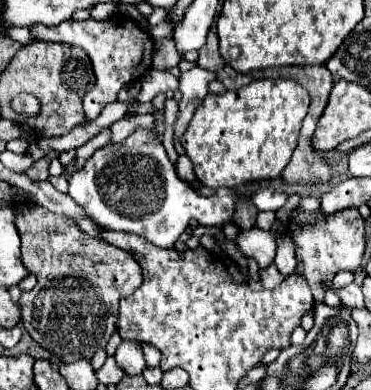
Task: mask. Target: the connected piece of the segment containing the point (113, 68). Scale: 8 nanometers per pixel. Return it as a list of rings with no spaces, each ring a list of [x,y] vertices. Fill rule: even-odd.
[[[116,16],[110,20],[94,20],[88,18],[84,22],[76,20],[66,20],[64,24],[58,26],[32,26],[32,34],[36,40],[48,40],[48,42],[62,42],[68,46],[78,46],[88,52],[92,70],[96,76],[96,86],[84,96],[84,122],[93,121],[98,118],[102,108],[110,102],[116,100],[116,94],[126,88],[128,84],[136,82],[142,78],[146,70],[152,68],[152,52],[154,52],[154,42],[146,30],[142,30],[136,22]]]

